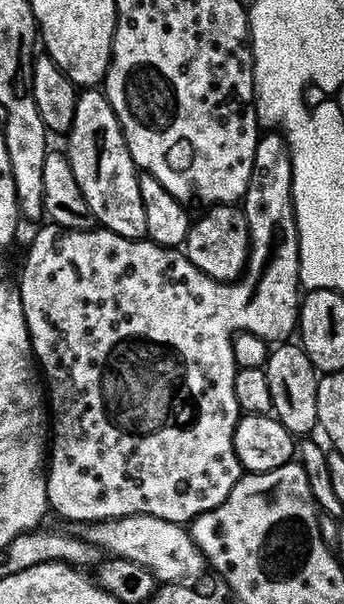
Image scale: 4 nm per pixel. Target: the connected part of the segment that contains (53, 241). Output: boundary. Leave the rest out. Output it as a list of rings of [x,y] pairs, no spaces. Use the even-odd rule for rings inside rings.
[[[266,132],[259,137],[256,156],[252,156],[252,176],[248,176],[248,188],[241,201],[250,229],[250,254],[246,257],[246,269],[242,271],[242,277],[232,282],[217,282],[215,278],[203,276],[186,259],[181,249],[172,246],[161,246],[141,238],[125,238],[105,228],[66,230],[63,226],[53,224],[37,227],[39,230],[30,242],[30,251],[22,266],[22,282],[17,283],[17,288],[24,304],[24,320],[30,333],[30,346],[34,349],[34,360],[44,379],[48,414],[52,419],[52,437],[48,442],[46,501],[53,513],[55,510],[60,517],[77,524],[103,522],[109,518],[123,518],[133,514],[147,514],[160,520],[189,524],[198,514],[221,504],[228,492],[232,492],[232,488],[241,480],[244,471],[234,451],[234,433],[240,417],[234,383],[240,367],[234,363],[234,336],[239,332],[255,334],[268,344],[278,344],[289,339],[298,325],[300,244],[292,196],[290,146],[281,133]]]

